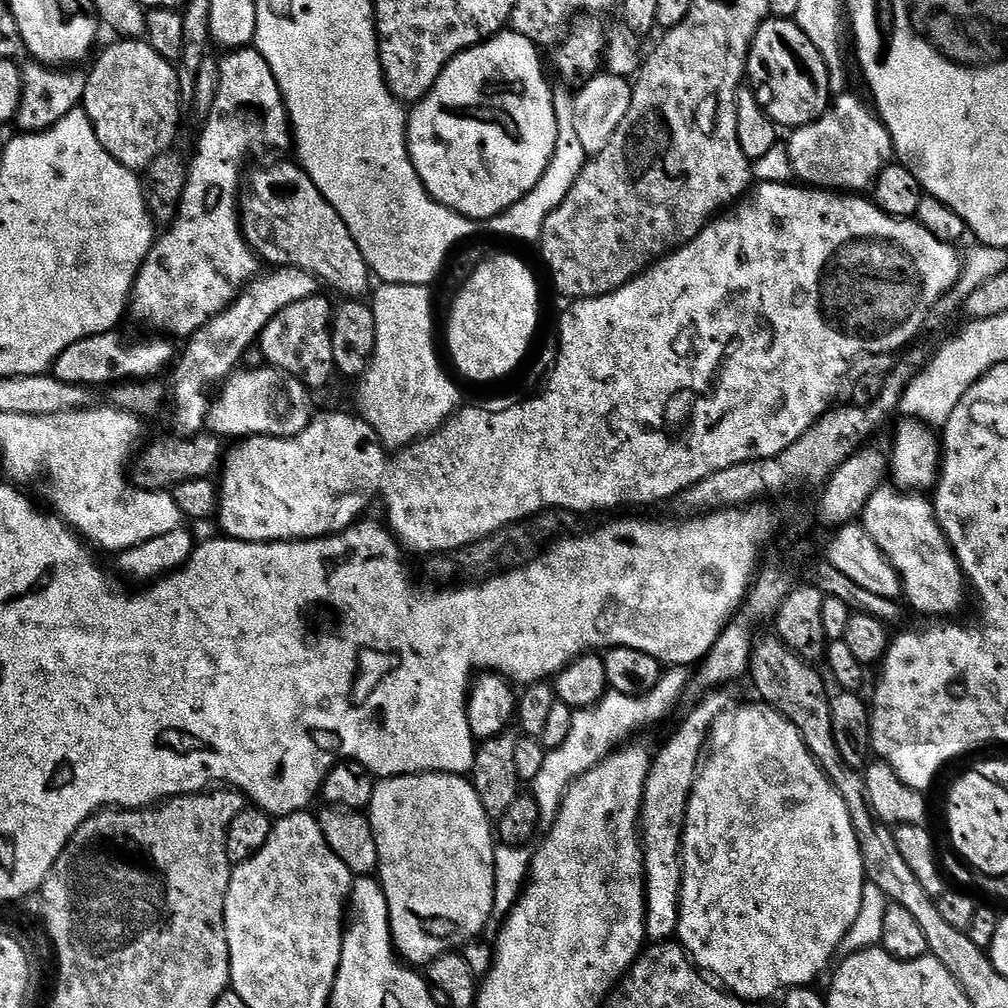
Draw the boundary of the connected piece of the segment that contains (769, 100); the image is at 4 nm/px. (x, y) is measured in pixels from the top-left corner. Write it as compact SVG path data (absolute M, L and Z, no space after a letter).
M769 18L757 26L748 45L746 80L764 113L781 129L811 124L830 107L826 62L792 18Z

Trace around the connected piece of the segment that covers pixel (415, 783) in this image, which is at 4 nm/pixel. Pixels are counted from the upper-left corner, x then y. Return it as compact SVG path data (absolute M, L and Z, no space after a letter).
M447 772L381 779L374 790L370 819L378 842L378 879L386 894L392 943L397 953L409 965L427 966L443 952L477 939L496 908L497 845L493 825L488 825L490 818L482 810L482 802L478 802L471 783L463 775Z

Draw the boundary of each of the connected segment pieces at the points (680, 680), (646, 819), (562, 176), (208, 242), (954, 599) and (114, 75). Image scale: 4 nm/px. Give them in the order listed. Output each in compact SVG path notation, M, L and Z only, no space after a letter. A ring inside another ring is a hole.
M672 666L661 671L658 686L654 686L654 690L650 690L644 696L631 696L610 690L593 708L573 711L570 734L566 742L546 751L546 762L542 762L538 778L530 784L530 795L538 802L541 825L550 826L556 821L556 816L564 805L564 795L568 793L572 783L617 751L635 728L668 715L680 698L685 697L689 679L690 672L687 667Z
M720 694L705 695L697 703L701 704L681 722L680 729L665 742L664 749L653 755L646 778L644 797L640 803L638 831L644 849L644 935L652 942L668 942L676 936L680 917L680 879L684 873L680 863L684 815L702 767L702 757L710 740L712 726L726 708L723 698L716 695Z
M556 94L553 95L552 101L554 102L557 122L556 149L552 155L552 161L544 169L539 182L528 189L521 200L517 201L507 212L502 212L487 221L486 228L492 232L497 232L500 236L513 236L516 240L539 241L540 231L546 218L564 201L578 174L584 169L586 153L582 142L578 142L578 133L574 131L573 97Z
M254 46L245 48L234 48L227 53L225 60L219 61L220 81L218 82L218 94L211 112L207 113L206 120L208 125L200 132L200 141L196 144L196 160L197 164L191 165L188 173L188 185L184 187L184 197L180 199L178 211L180 217L165 230L164 233L155 237L152 249L148 251L148 257L140 263L140 268L136 271L136 278L132 282L132 290L130 293L130 316L136 320L141 320L148 328L168 328L167 335L172 338L176 336L184 336L183 338L191 338L198 329L200 329L210 318L214 318L223 308L227 308L233 300L236 299L238 293L243 289L249 280L253 279L261 271L262 264L255 252L248 247L248 243L244 240L244 232L240 228L240 210L238 207L238 197L242 192L242 176L240 180L240 167L244 164L244 159L251 154L255 148L288 148L291 149L294 144L294 137L290 131L290 121L288 119L288 109L284 107L284 95L280 92L278 82L274 78L274 74L270 70L270 66L266 62L266 58L262 58L262 54ZM208 188L217 188L220 193L217 194L216 200L212 197L212 192Z
M892 486L881 487L868 499L862 525L900 576L903 599L918 611L936 616L932 618L948 618L964 604L966 581L952 545L936 521L933 501L924 496L927 495L909 494Z
M124 38L116 43L120 44L110 45L109 48L97 58L96 65L94 65L93 68L90 68L90 71L88 72L88 81L86 82L86 94L82 101L82 107L85 114L90 118L92 129L98 138L98 142L118 163L133 170L146 170L158 159L159 156L161 156L162 153L169 151L169 149L175 145L172 143L175 142L176 131L180 128L180 111L182 111L182 105L180 102L182 81L180 81L179 74L176 73L177 65L173 63L173 61L162 58L162 54L158 54L154 51L143 39Z

